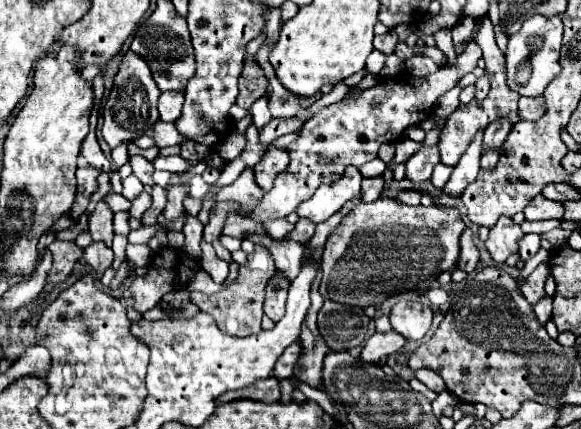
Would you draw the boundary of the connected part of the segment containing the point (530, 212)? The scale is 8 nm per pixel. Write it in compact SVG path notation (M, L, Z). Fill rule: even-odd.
M537 195L533 203L529 203L523 211L527 221L545 221L545 219L561 219L565 213L565 205L561 201L547 199L545 195Z

